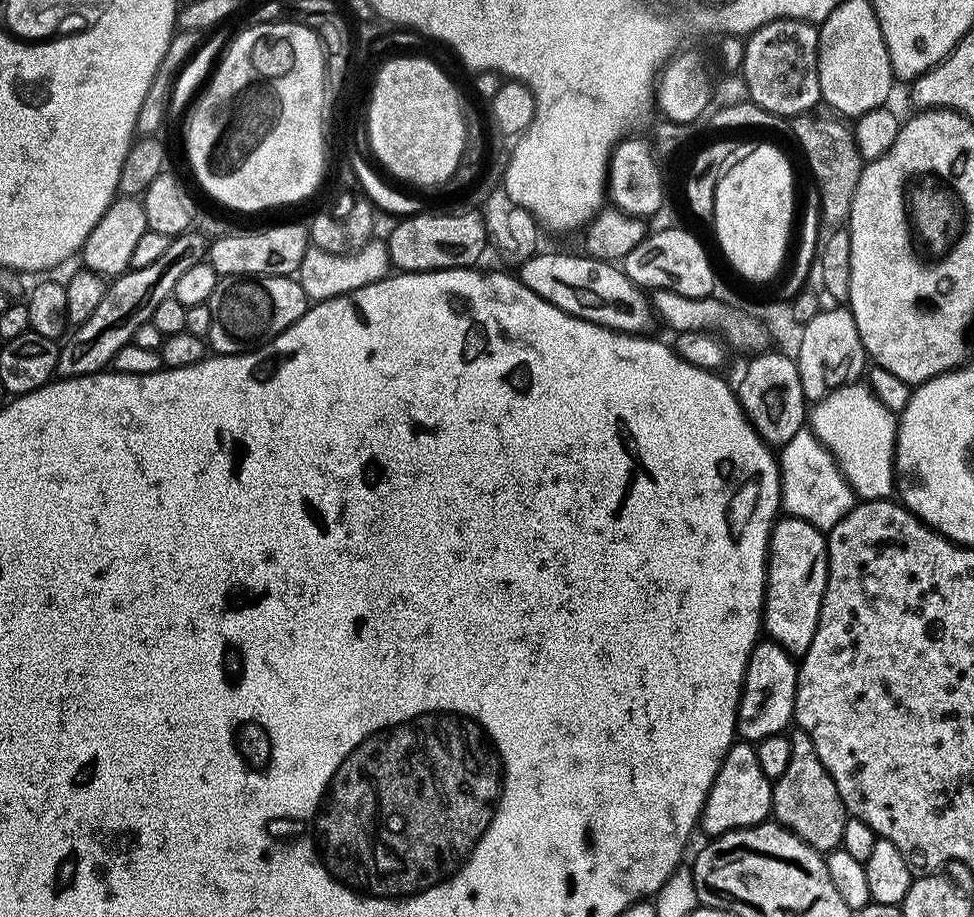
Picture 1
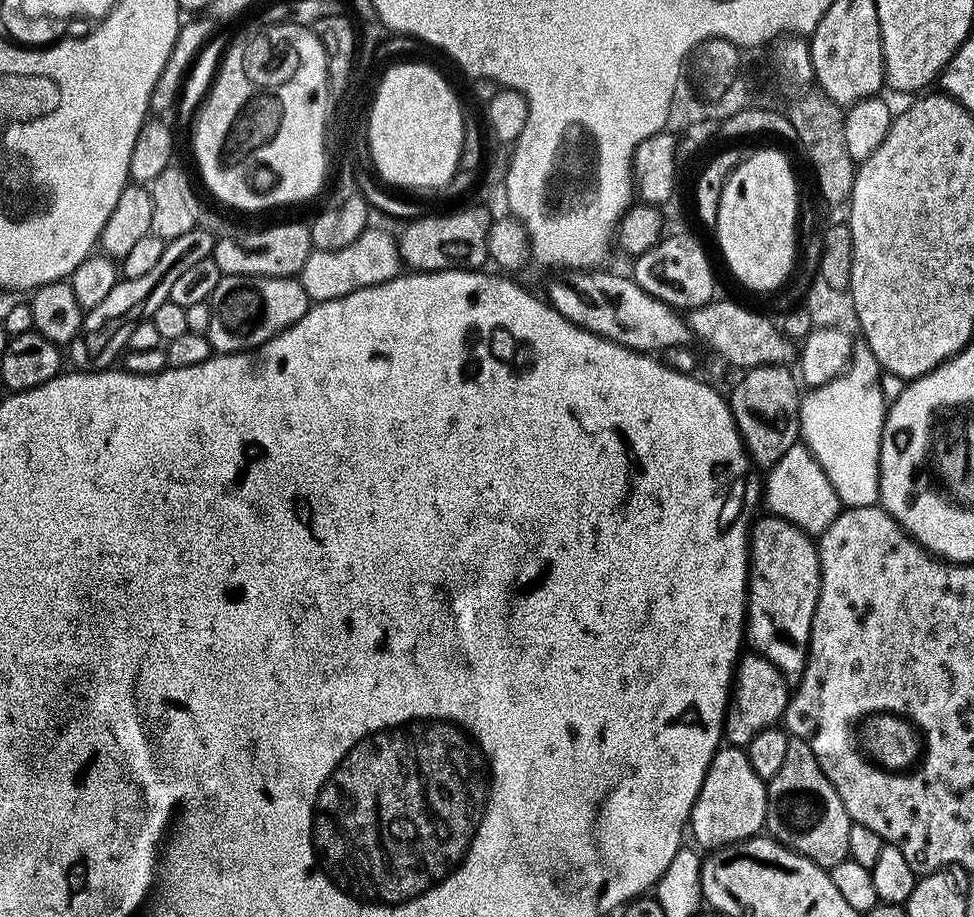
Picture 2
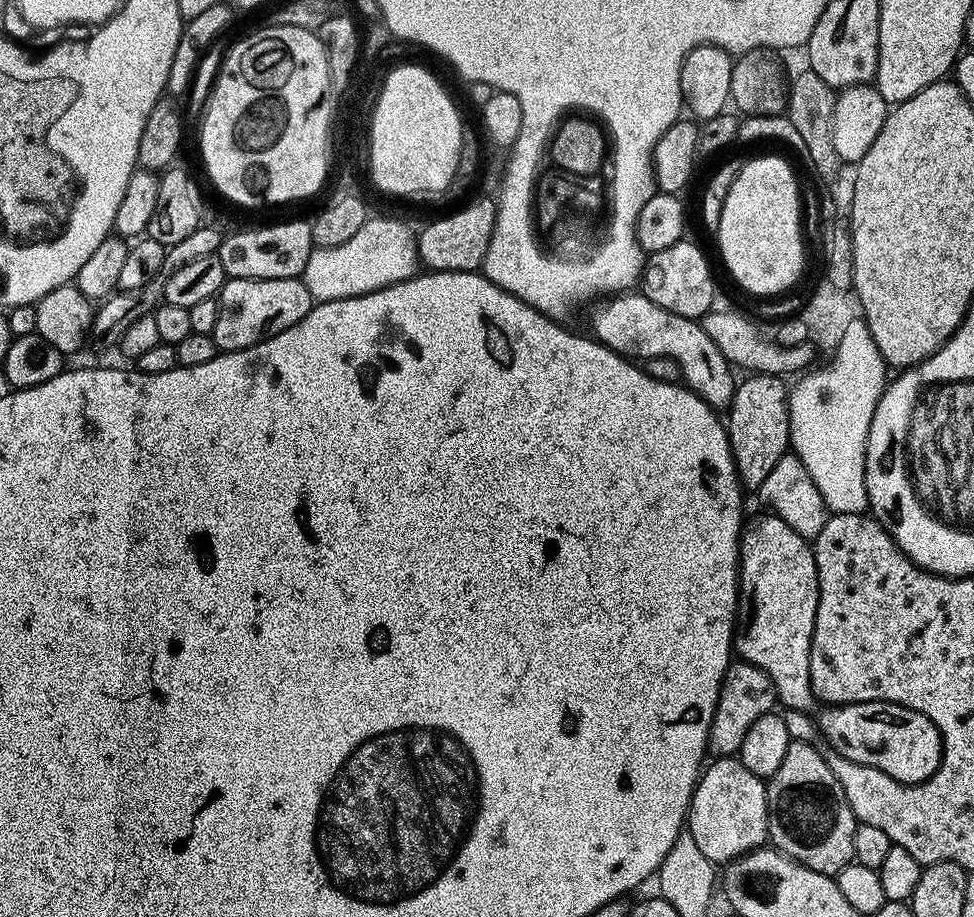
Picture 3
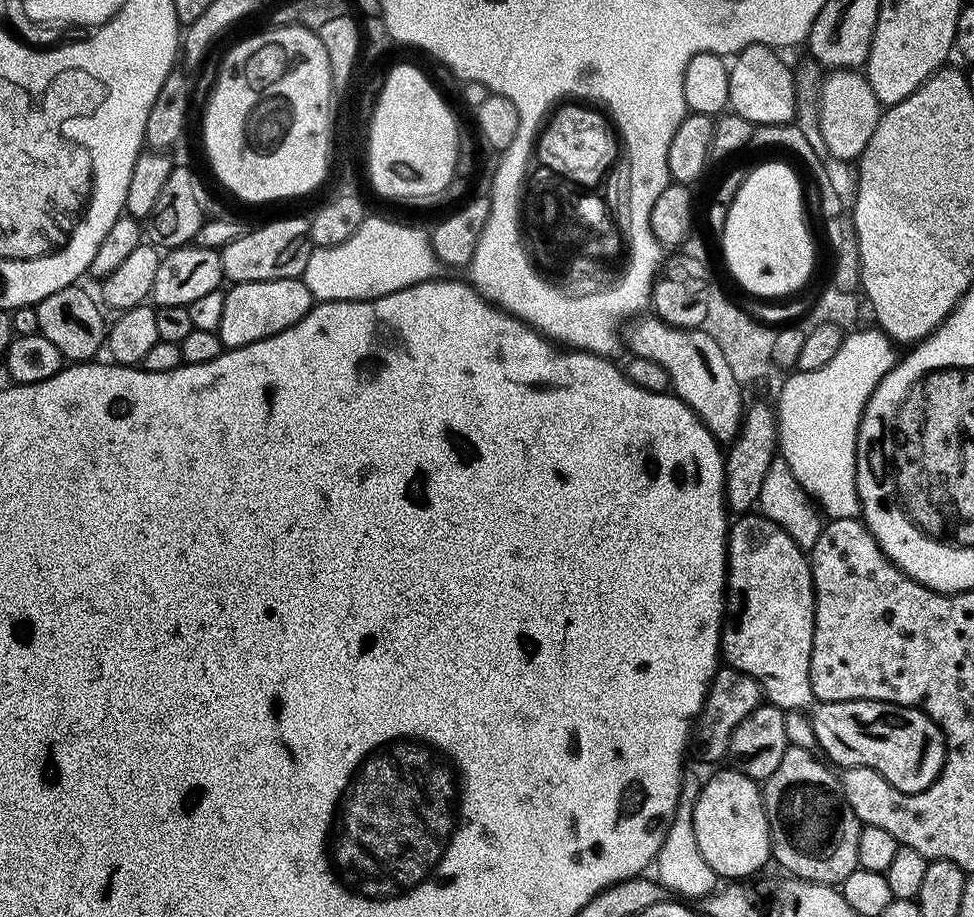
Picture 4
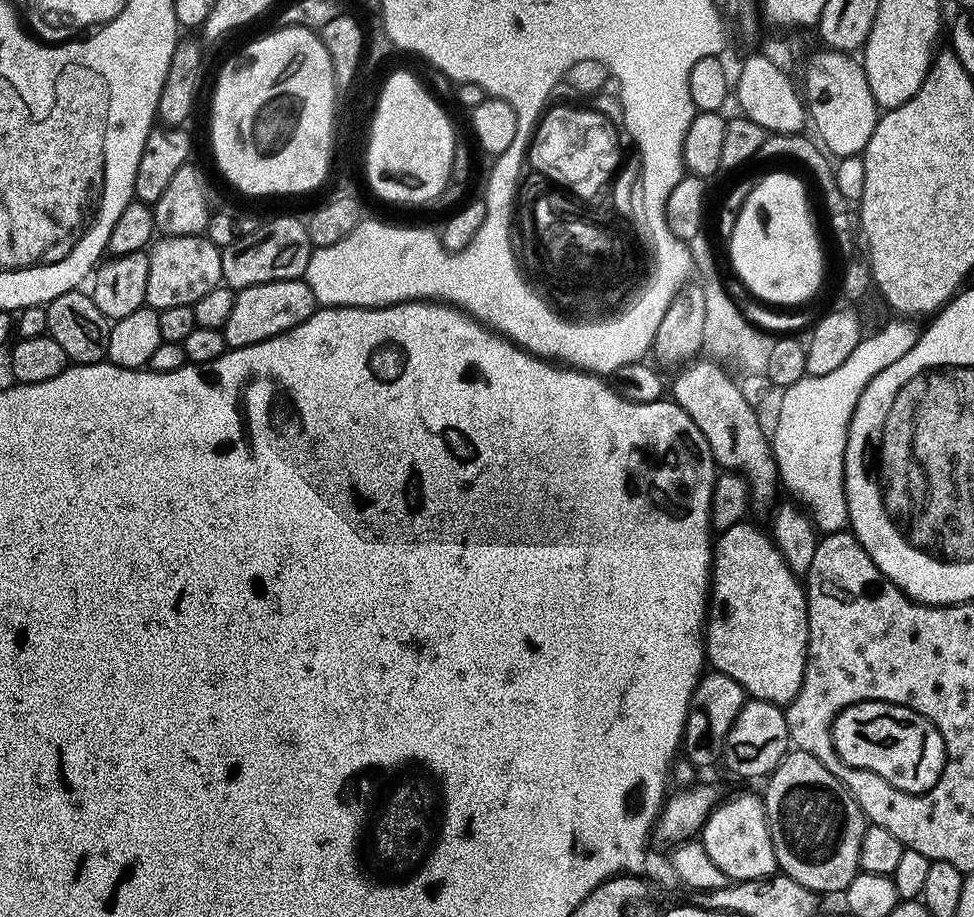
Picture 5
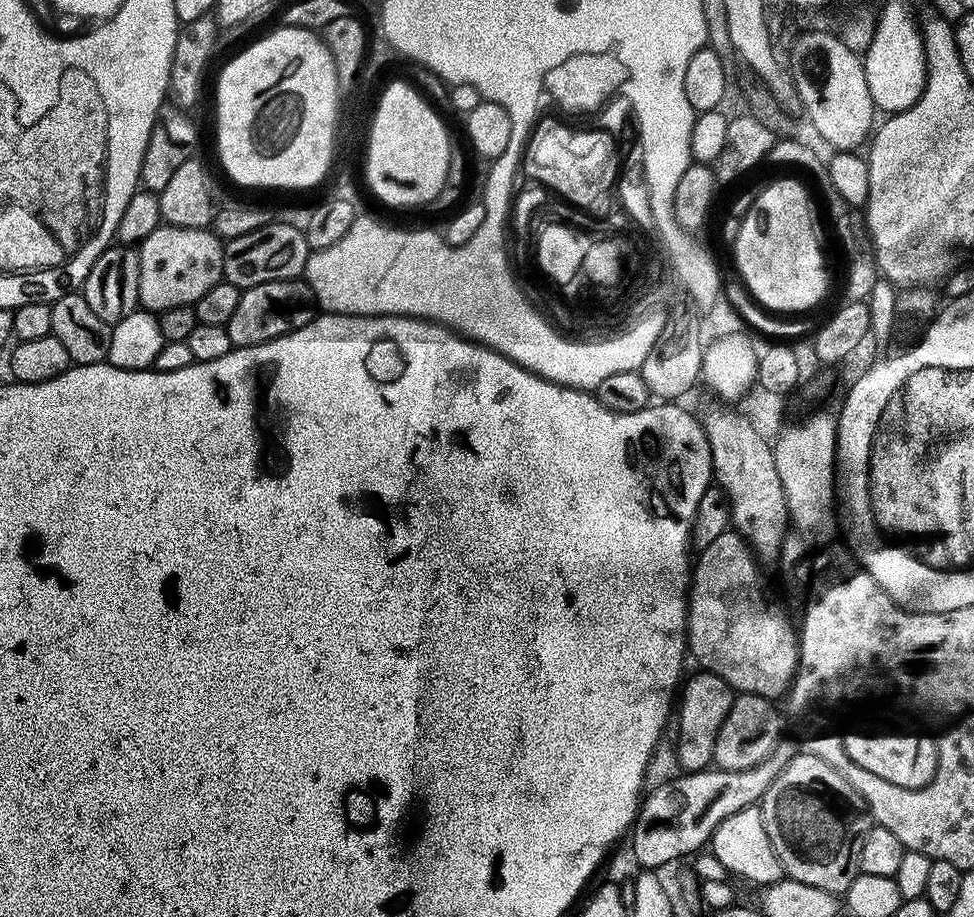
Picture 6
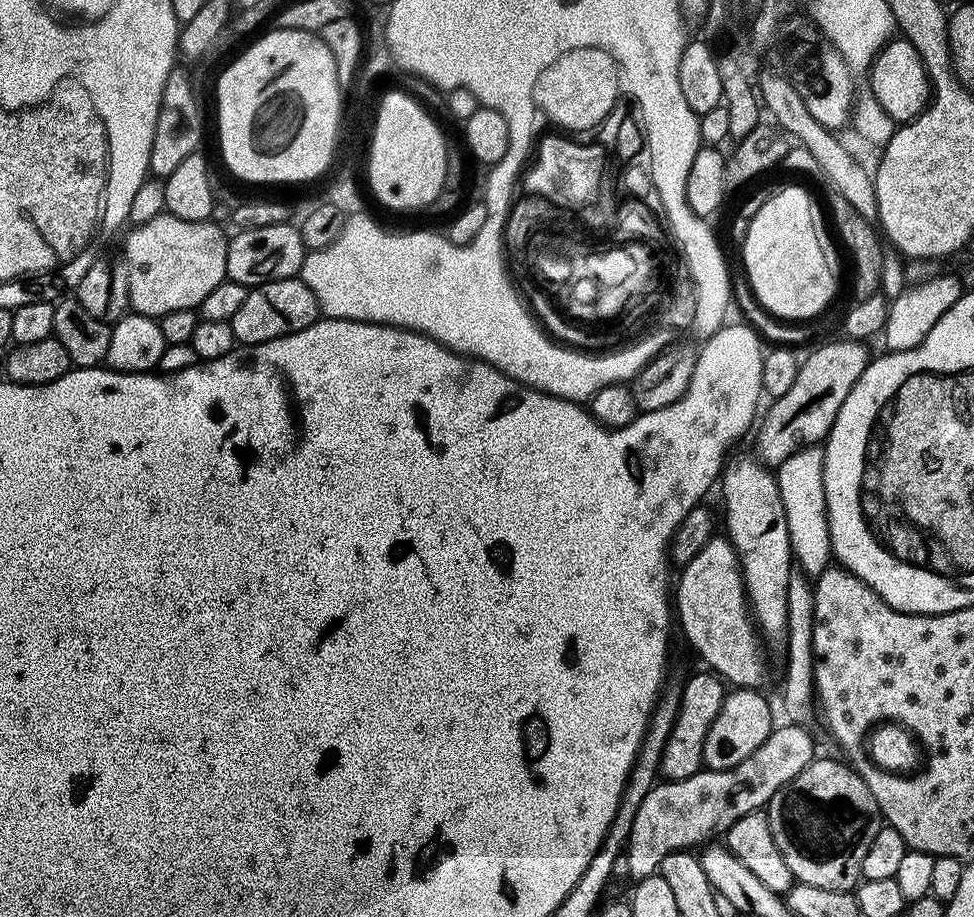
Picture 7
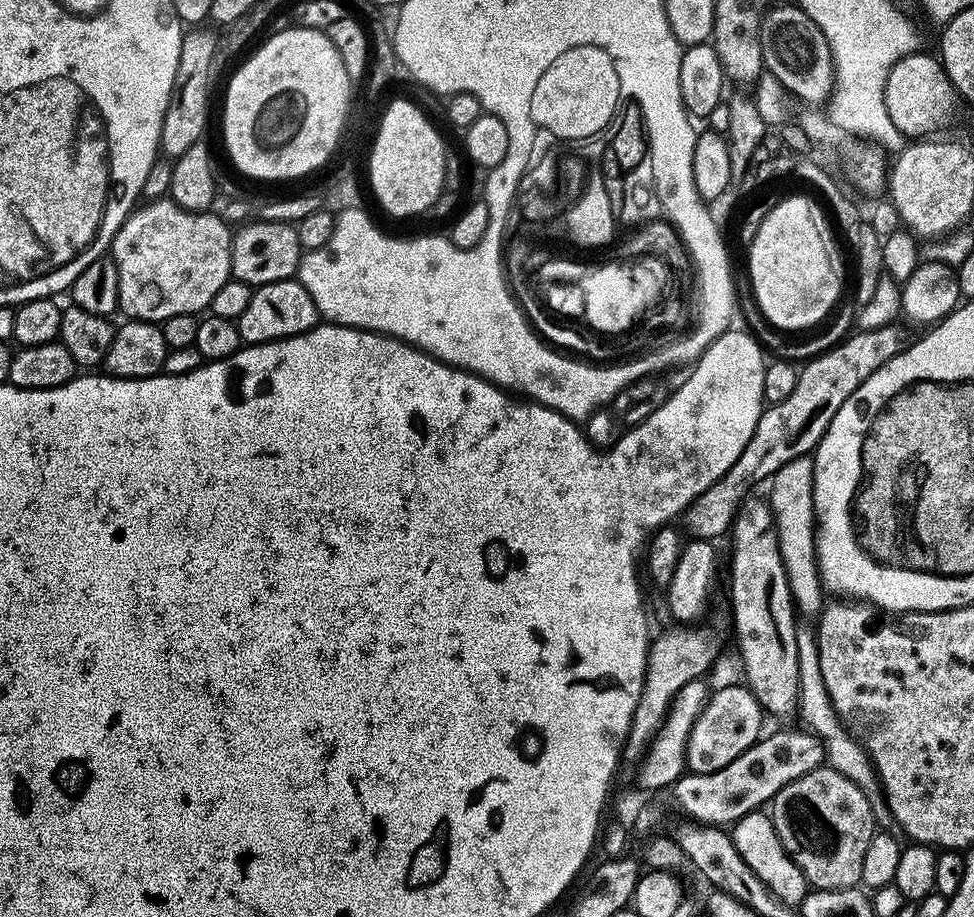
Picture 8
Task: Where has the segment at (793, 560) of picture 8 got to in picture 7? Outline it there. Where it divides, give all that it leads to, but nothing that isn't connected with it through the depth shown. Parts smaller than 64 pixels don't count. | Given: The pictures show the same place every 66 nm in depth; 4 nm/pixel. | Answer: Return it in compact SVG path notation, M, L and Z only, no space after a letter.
M820 446L799 448L774 472L776 485L786 510L786 530L790 532L790 546L799 571L809 578L821 576L833 559L828 511L824 494L824 450Z

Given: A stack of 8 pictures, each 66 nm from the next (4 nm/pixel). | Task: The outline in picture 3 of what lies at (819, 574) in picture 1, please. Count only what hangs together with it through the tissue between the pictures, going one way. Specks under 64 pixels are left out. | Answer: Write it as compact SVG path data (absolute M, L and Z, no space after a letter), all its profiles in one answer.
M775 514L756 516L743 525L740 534L740 579L736 605L736 635L732 637L735 655L758 666L770 678L777 701L785 709L811 713L818 704L808 677L808 655L818 610L818 566L813 545L802 538Z

